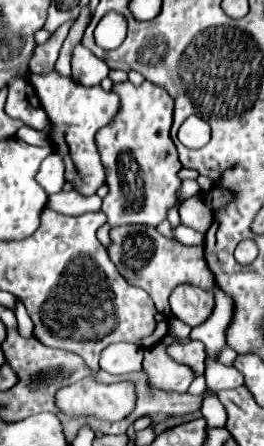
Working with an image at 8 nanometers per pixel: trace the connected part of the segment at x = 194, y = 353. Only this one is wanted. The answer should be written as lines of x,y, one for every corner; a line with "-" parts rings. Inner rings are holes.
192,340
183,344
183,346
169,346
167,354
177,360
179,364
189,366
195,376
203,374
203,360
205,360
205,352
203,352
203,342
199,340

